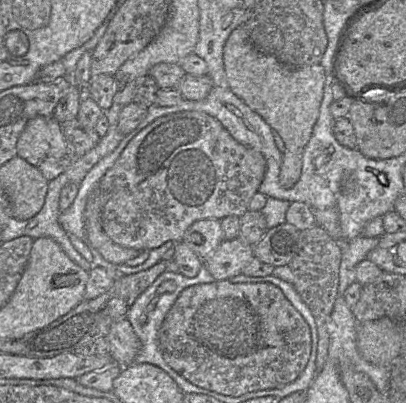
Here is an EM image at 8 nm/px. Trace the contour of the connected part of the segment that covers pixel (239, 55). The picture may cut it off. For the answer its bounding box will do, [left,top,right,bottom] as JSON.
[223,26,326,189]

